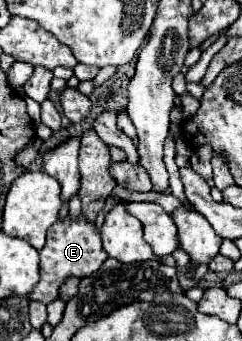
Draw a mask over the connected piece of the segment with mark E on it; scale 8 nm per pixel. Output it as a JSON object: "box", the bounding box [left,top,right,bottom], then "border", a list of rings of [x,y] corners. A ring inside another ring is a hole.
{"box":[30,217,106,303],"border":[[[66,217],[64,221],[56,221],[50,229],[48,229],[48,239],[44,249],[40,251],[40,283],[34,287],[34,293],[30,295],[30,299],[38,299],[42,303],[52,303],[58,299],[58,287],[64,283],[64,279],[70,273],[94,273],[104,261],[106,261],[106,251],[102,249],[102,241],[100,241],[100,233],[94,229],[94,225],[90,225],[90,231],[86,229],[90,223],[86,223],[84,217],[80,217],[78,221],[72,221],[70,217]]]}

